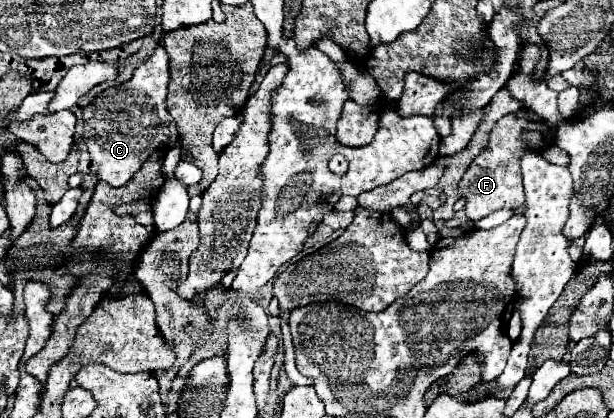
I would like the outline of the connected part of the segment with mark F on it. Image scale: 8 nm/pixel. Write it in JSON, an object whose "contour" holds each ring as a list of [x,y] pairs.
{"contour":[[[521,107],[519,111],[507,113],[503,119],[499,119],[491,131],[489,145],[473,159],[469,173],[465,173],[459,183],[459,191],[467,199],[465,211],[471,221],[479,221],[497,209],[519,209],[523,205],[525,195],[521,183],[521,155],[525,151],[535,151],[533,147],[529,147],[529,143],[521,139],[523,131],[539,131],[545,137],[545,145],[555,143],[557,129],[527,107]]]}

